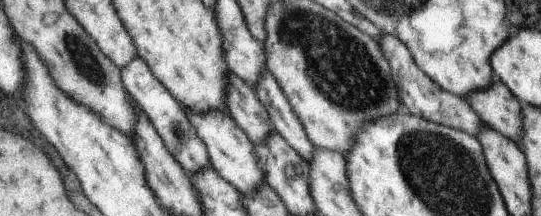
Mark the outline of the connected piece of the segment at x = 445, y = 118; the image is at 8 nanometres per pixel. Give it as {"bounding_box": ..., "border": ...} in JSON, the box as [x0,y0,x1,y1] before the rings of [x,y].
{"bounding_box":[379,33,487,136],"border":[[[385,33],[379,40],[384,55],[392,68],[392,77],[396,82],[403,108],[409,113],[425,117],[427,120],[465,131],[471,136],[477,136],[487,125],[481,120],[480,114],[472,107],[467,98],[446,91],[437,81],[434,81],[416,63],[408,45],[398,36]]]}

